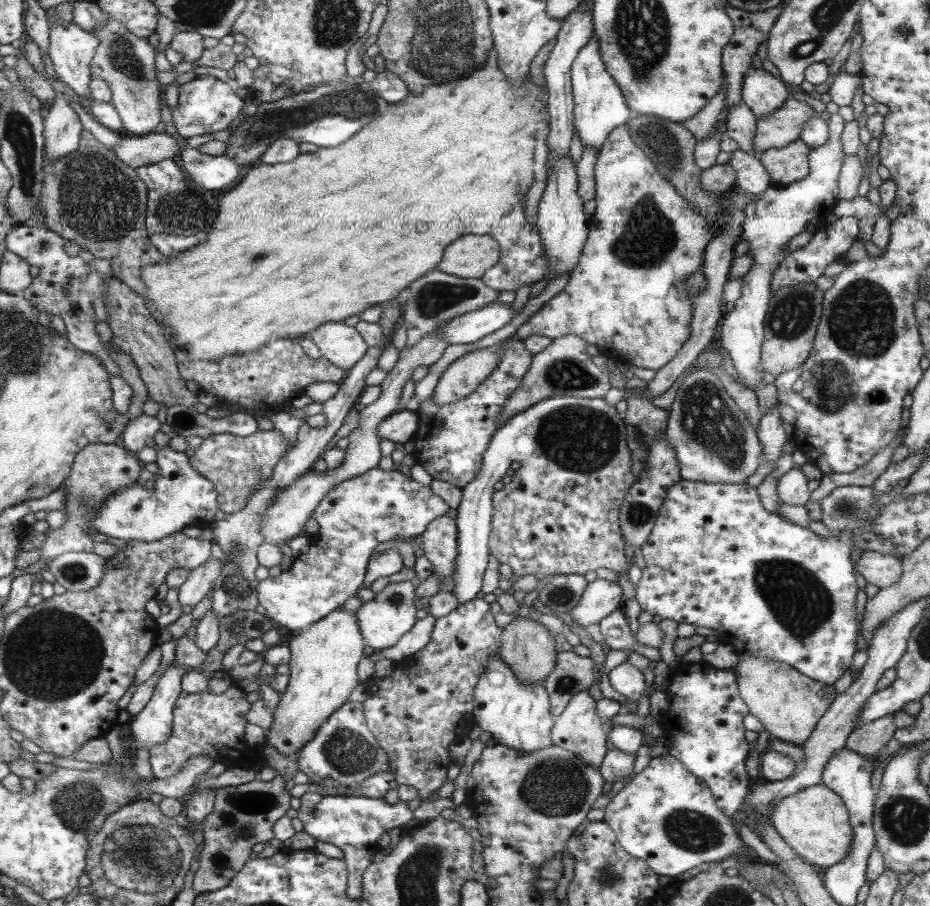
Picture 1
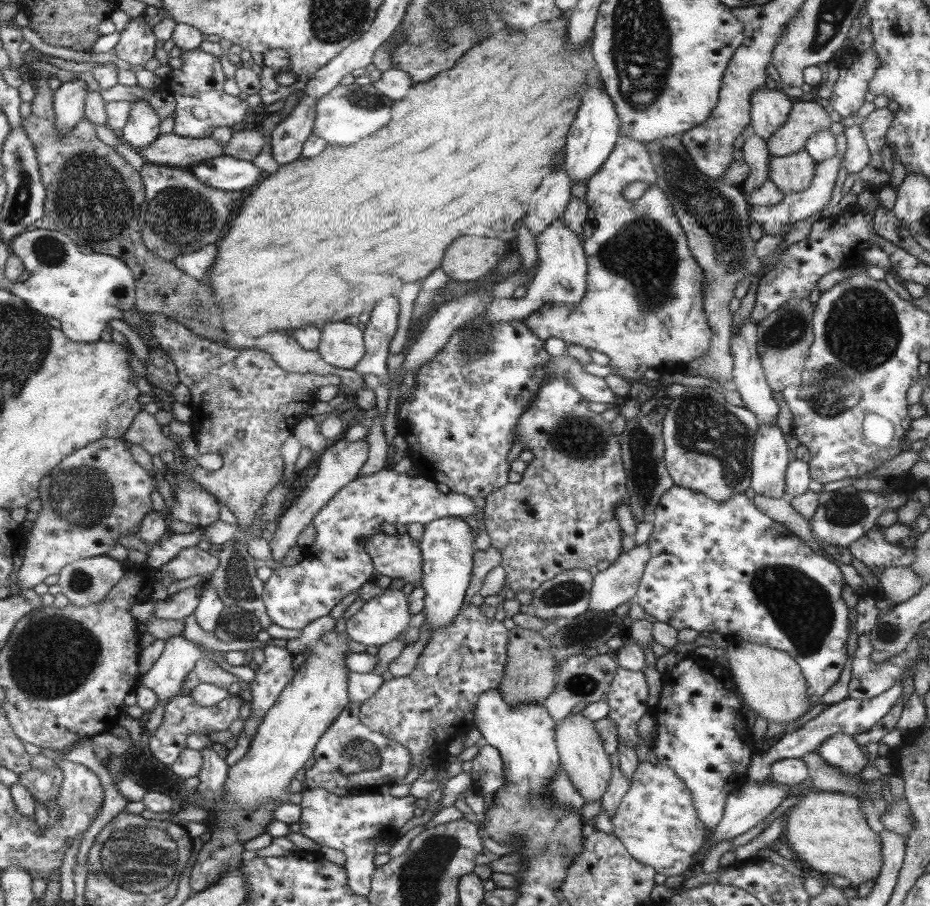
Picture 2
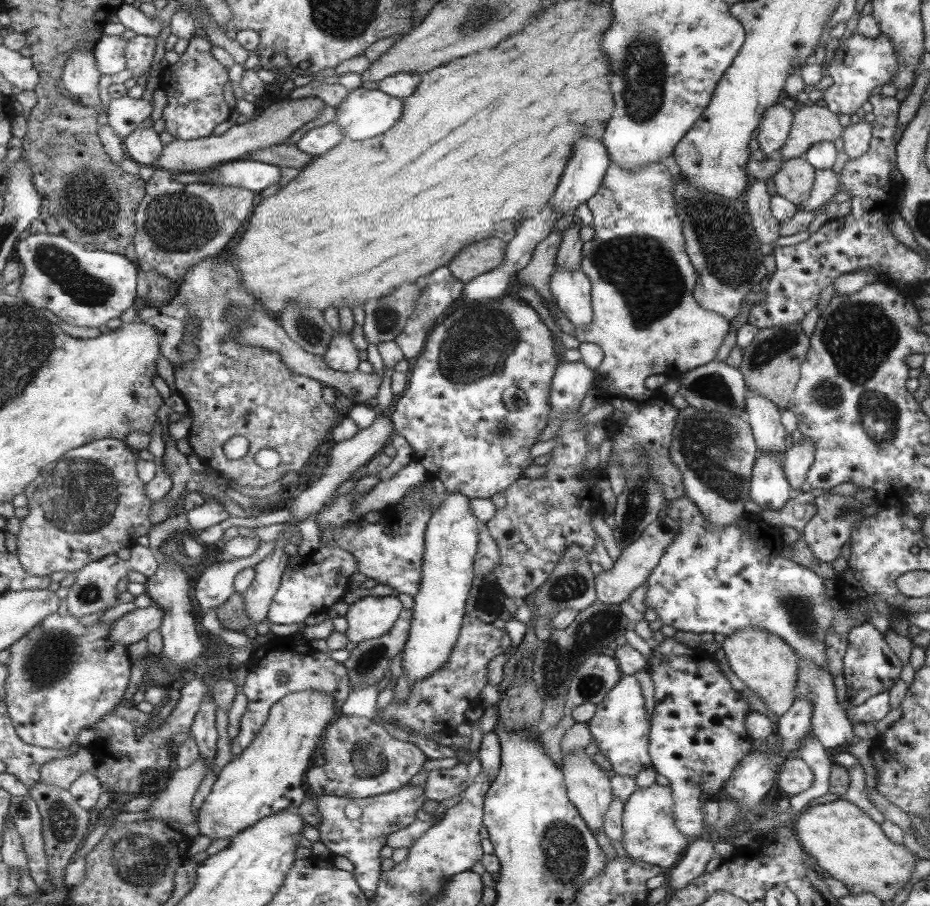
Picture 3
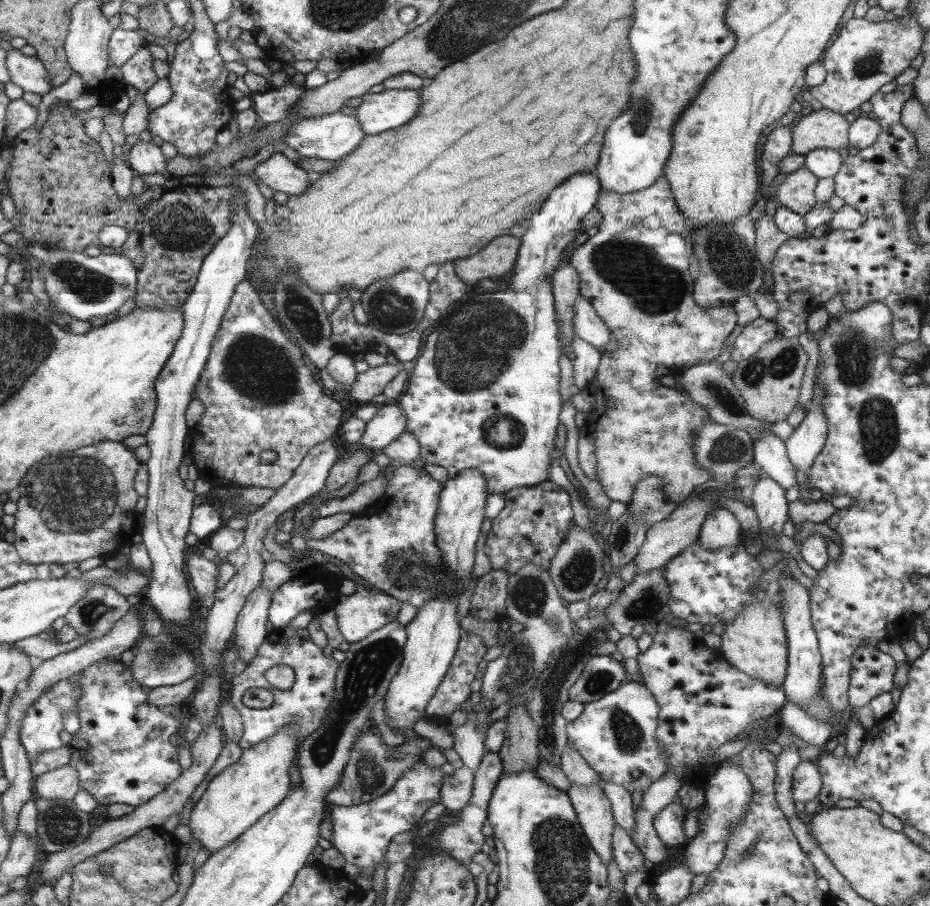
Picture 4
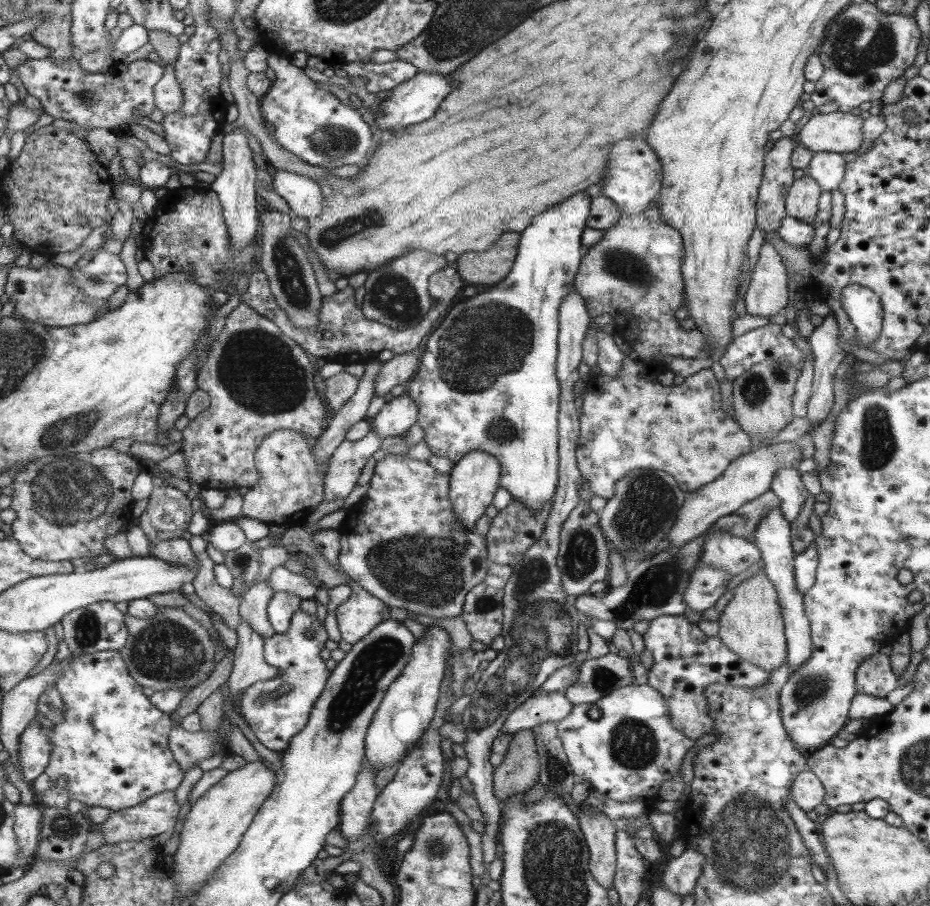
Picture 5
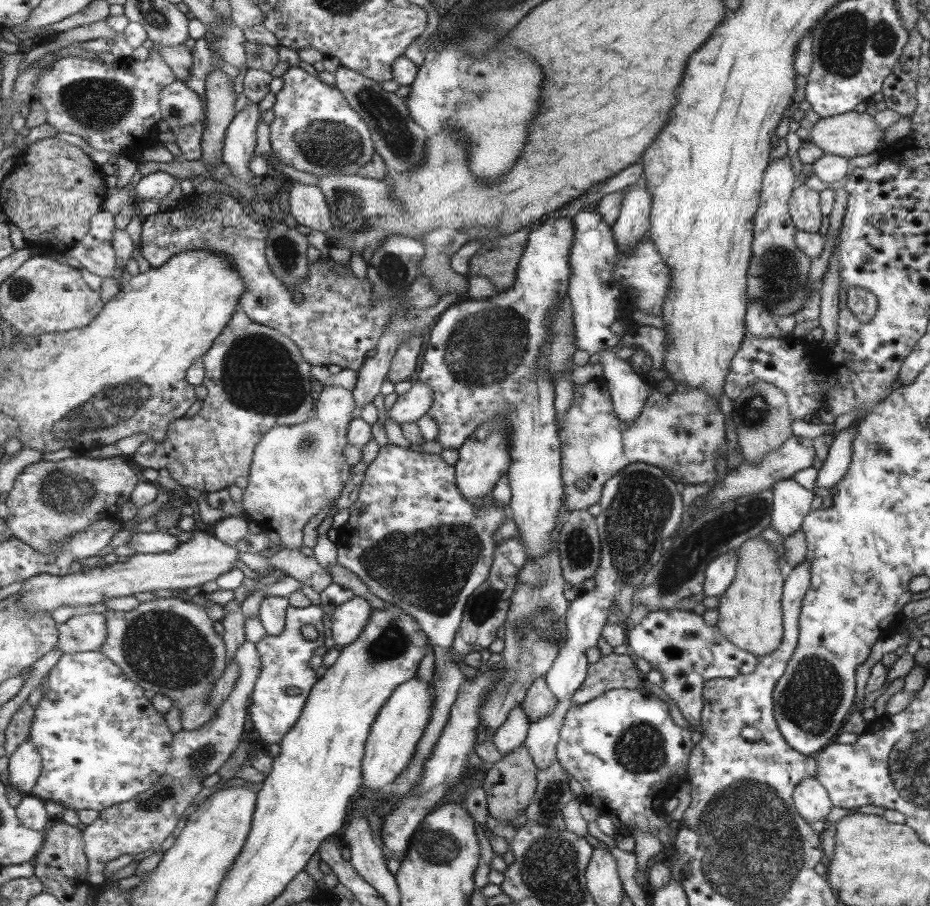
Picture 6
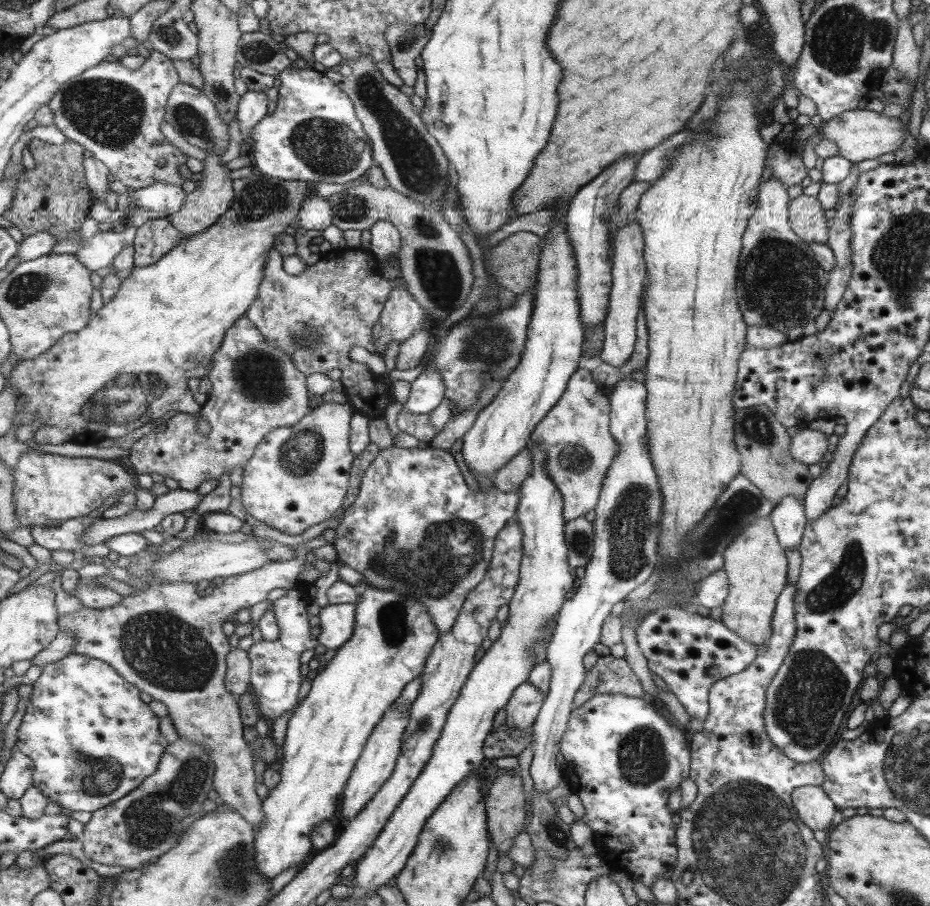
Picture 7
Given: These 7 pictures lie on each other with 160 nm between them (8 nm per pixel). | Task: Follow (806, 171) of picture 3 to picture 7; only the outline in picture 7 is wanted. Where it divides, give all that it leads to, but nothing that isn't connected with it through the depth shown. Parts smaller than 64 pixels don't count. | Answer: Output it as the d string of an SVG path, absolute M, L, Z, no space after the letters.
M801 194L788 203L792 232L805 244L827 244L828 224L815 197Z

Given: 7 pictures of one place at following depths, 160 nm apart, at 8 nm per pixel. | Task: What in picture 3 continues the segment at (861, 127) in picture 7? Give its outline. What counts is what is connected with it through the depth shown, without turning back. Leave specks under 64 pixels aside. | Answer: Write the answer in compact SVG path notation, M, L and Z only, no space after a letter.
M816 104L801 107L794 112L790 134L784 146L780 148L776 155L780 156L782 161L802 157L812 144L823 141L832 142L835 138L839 138L842 135L843 130L844 128L837 121L837 114L832 110Z

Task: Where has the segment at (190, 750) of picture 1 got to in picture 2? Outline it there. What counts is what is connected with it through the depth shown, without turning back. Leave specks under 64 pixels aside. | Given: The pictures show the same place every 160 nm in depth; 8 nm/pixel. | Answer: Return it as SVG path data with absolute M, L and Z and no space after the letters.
M177 695L165 706L164 721L149 739L151 753L159 762L168 768L177 762L181 753L187 749L187 736L189 734L209 734L209 732L224 732L235 720L240 720L239 710L244 703L239 696L229 696L223 702L213 707L201 707L195 703L191 695Z

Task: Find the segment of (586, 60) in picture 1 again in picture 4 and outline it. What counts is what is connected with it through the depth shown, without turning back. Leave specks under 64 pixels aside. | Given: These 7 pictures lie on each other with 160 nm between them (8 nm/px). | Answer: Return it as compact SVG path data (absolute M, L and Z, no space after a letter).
M581 173L569 177L565 184L561 184L561 188L557 188L557 192L549 194L548 200L539 208L532 219L527 222L526 230L521 236L518 248L516 267L513 268L513 274L509 278L507 288L496 291L492 288L488 289L487 294L475 294L475 296L467 296L461 302L457 302L457 306L443 314L443 318L439 320L439 324L435 324L426 335L421 344L420 353L408 367L407 381L399 398L397 406L406 416L405 431L410 432L417 437L419 444L418 456L429 464L437 464L443 466L447 471L448 478L455 478L459 471L465 469L477 469L484 474L486 478L486 489L489 494L499 493L504 490L512 490L516 487L536 486L542 482L549 481L549 464L551 464L551 452L553 452L553 440L555 440L555 428L557 428L557 416L559 416L559 408L561 408L561 400L559 400L559 344L557 344L557 324L555 324L555 313L553 312L553 298L551 296L551 283L554 272L562 265L563 259L561 254L565 252L565 248L575 240L580 234L581 221L584 216L594 210L596 201L600 197L601 184L597 177L591 173Z

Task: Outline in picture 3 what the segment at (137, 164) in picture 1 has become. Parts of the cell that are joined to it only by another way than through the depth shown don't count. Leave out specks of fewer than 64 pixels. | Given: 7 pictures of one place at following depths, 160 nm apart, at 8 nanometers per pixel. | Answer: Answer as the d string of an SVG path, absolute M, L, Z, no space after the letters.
M302 97L300 99L285 98L269 106L264 112L252 121L233 125L222 135L211 135L197 140L175 139L165 145L164 152L157 162L153 162L153 169L182 173L199 173L209 171L223 165L225 162L241 161L252 152L261 148L283 145L291 134L307 122L315 120L323 110L324 103L317 97Z

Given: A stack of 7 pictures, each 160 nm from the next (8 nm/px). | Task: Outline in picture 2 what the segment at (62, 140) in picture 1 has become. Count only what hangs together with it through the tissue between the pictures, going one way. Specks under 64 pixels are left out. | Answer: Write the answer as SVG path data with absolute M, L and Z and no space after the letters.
M79 77L62 83L54 91L56 125L60 131L68 133L82 118L86 117L88 92L90 92L89 85Z

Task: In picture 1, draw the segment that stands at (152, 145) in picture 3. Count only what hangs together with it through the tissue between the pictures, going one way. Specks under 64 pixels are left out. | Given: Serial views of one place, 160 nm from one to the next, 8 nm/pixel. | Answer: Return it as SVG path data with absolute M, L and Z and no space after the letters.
M108 16L108 23L103 28L92 30L94 36L101 39L91 70L95 77L103 77L109 81L114 97L112 103L121 115L124 128L122 134L145 136L155 132L161 120L163 91L165 86L157 80L155 68L155 50L147 38L135 36L116 18Z

